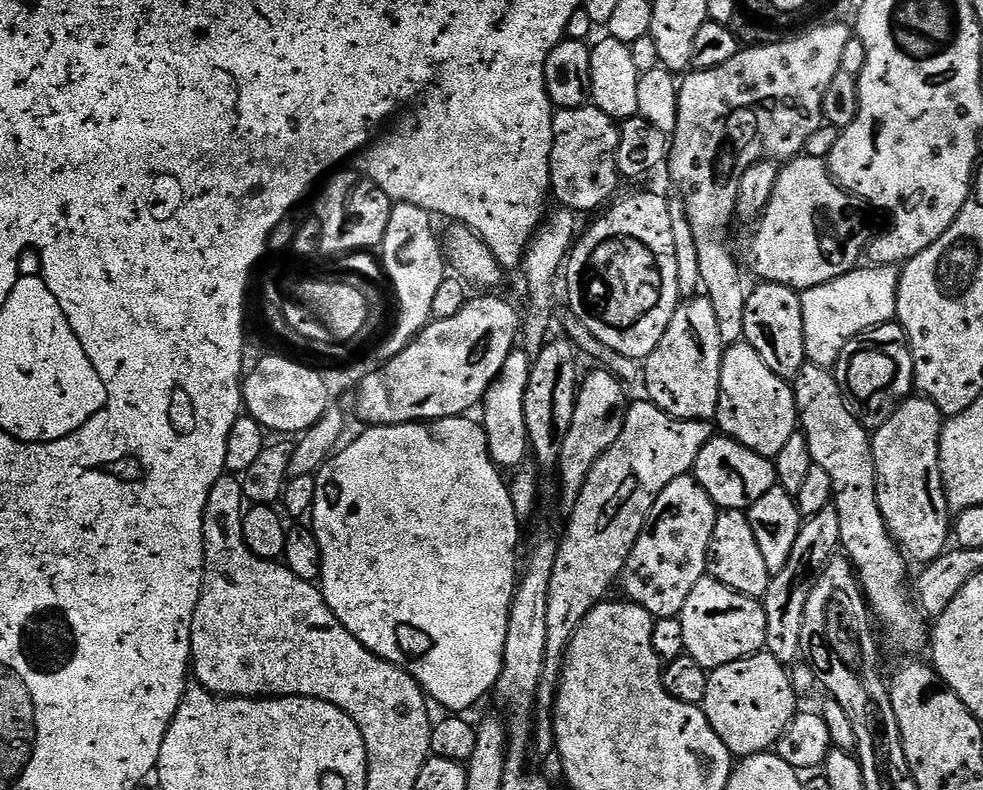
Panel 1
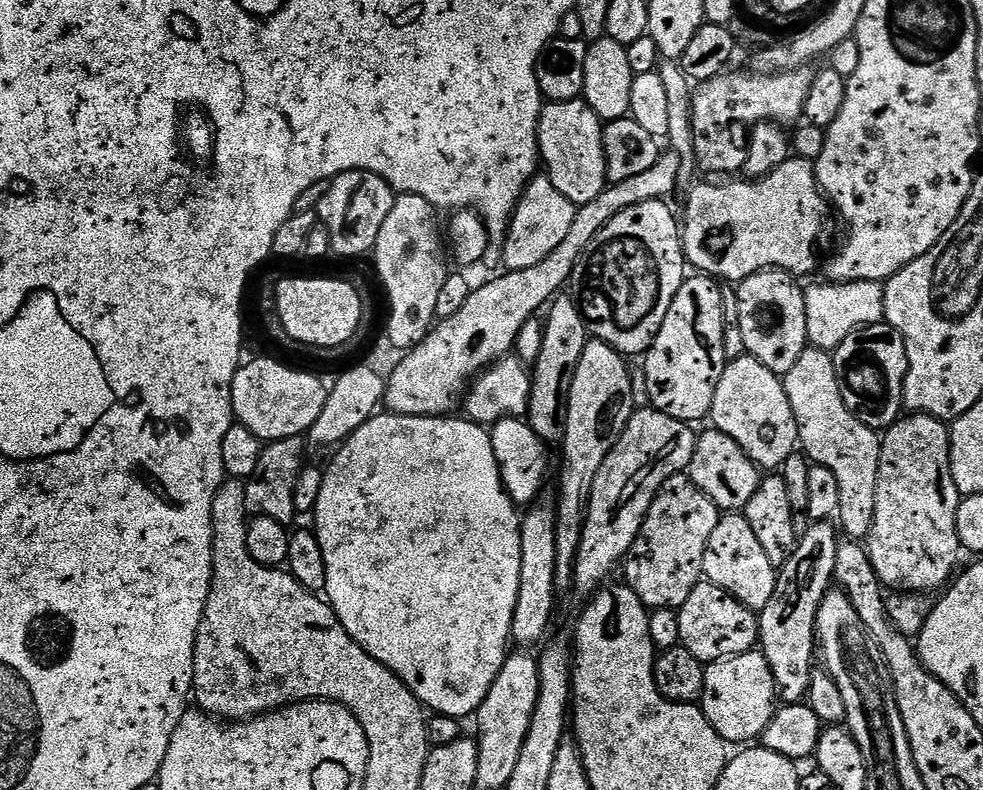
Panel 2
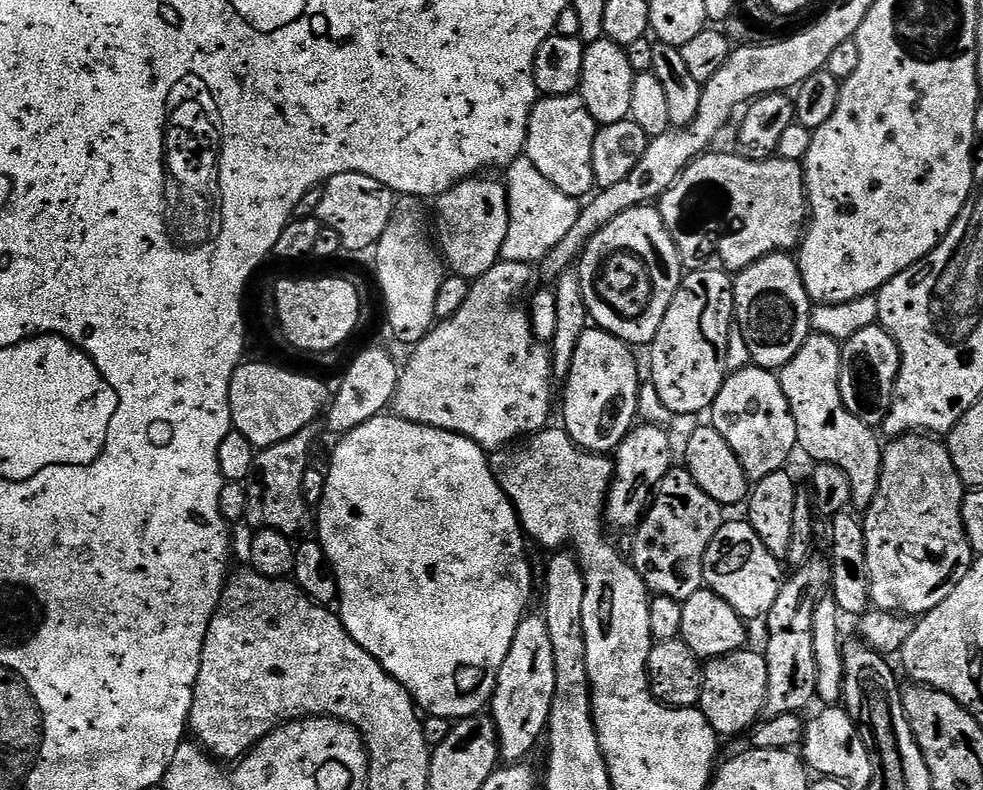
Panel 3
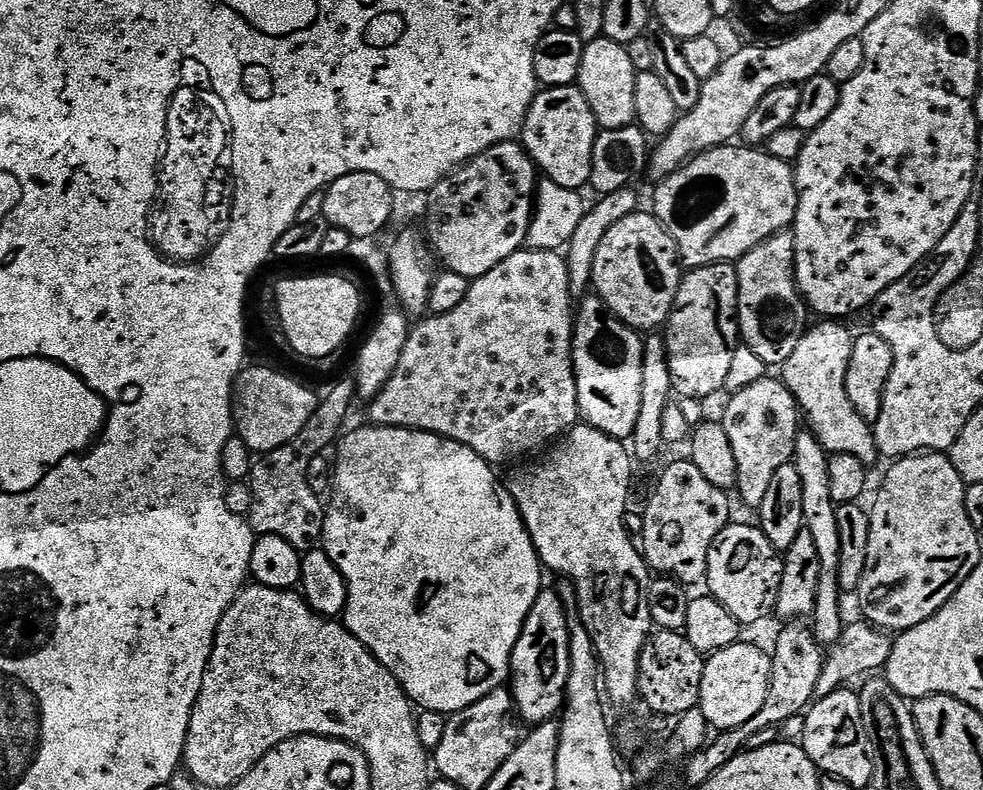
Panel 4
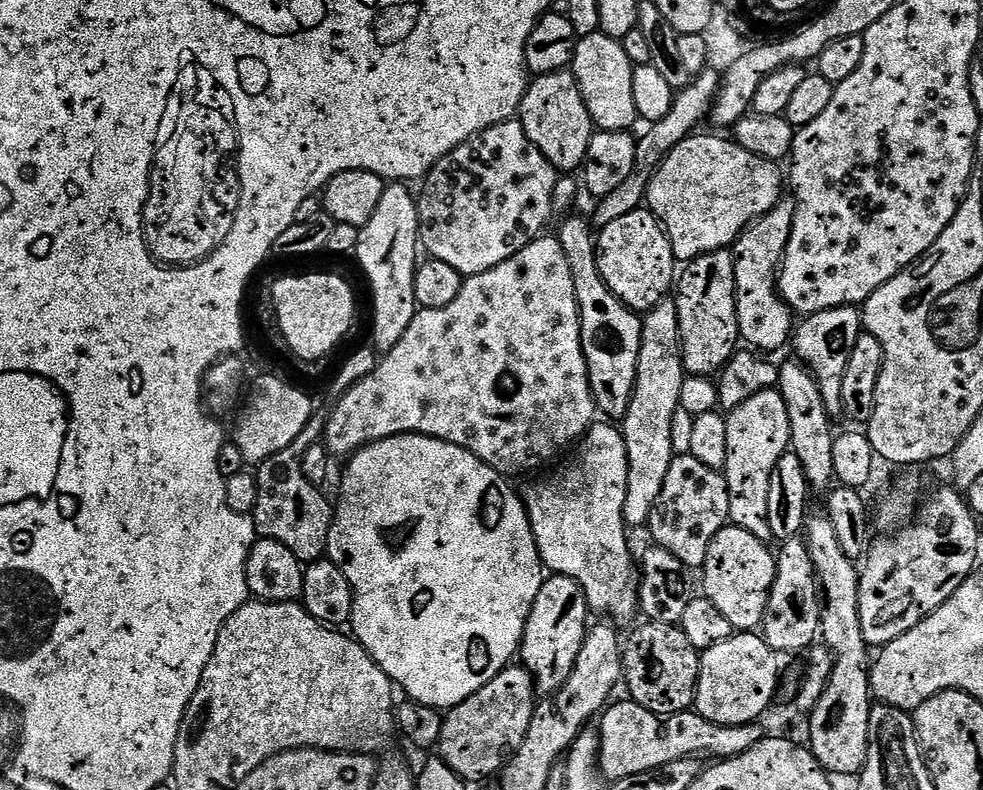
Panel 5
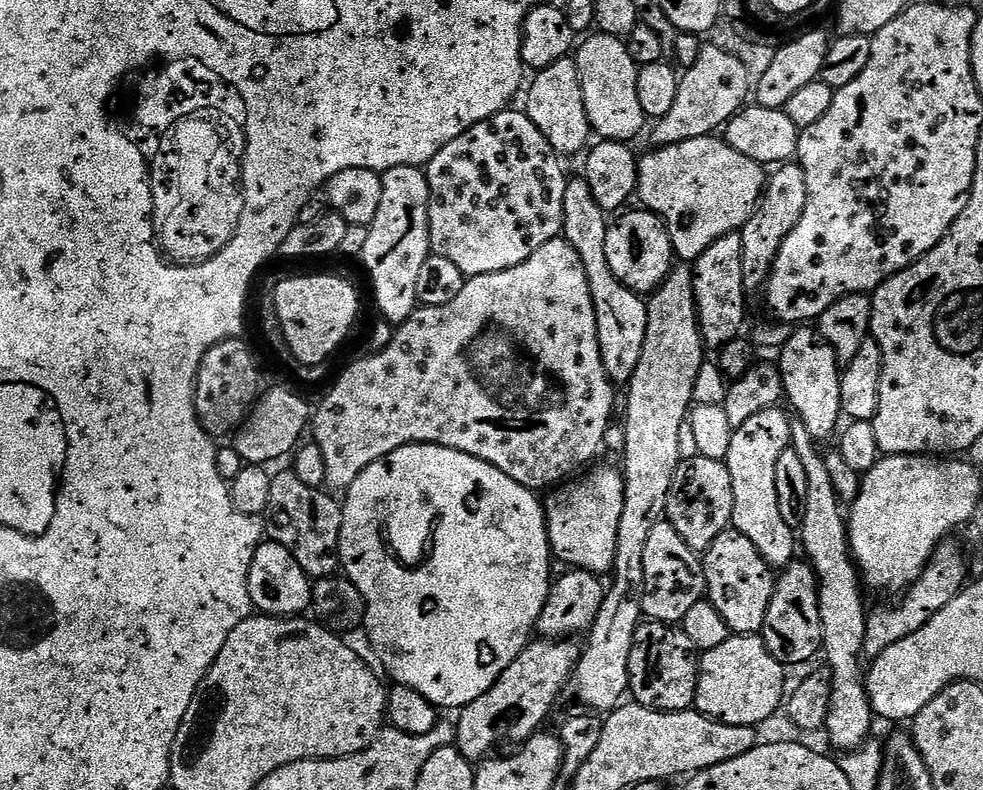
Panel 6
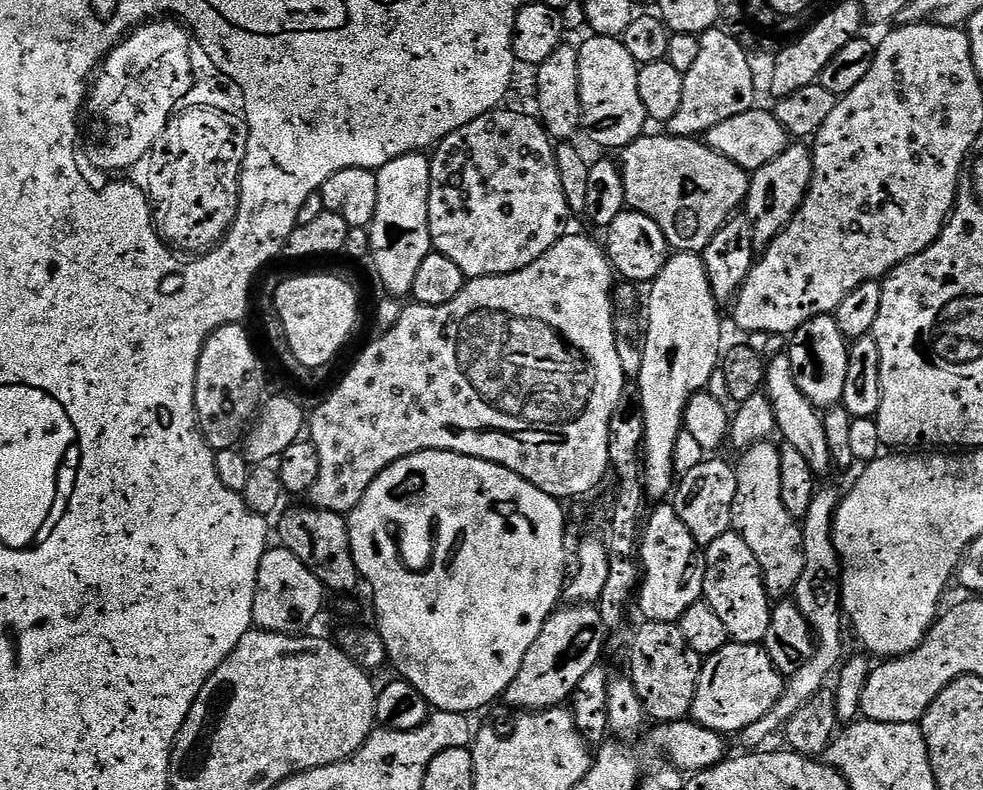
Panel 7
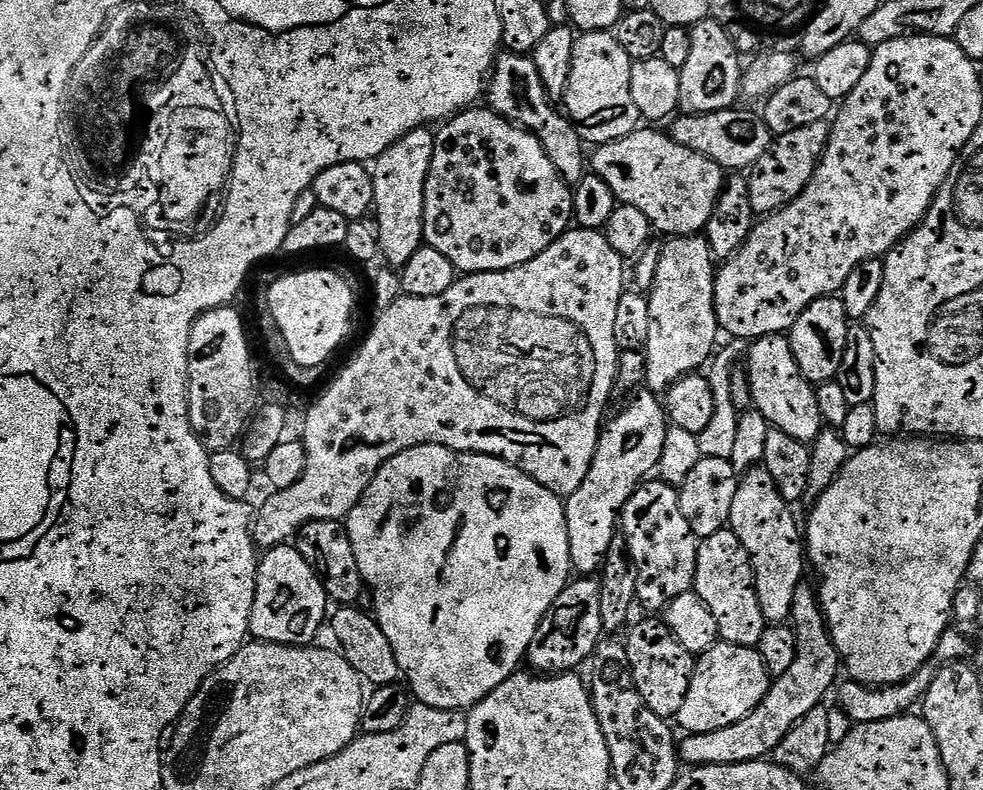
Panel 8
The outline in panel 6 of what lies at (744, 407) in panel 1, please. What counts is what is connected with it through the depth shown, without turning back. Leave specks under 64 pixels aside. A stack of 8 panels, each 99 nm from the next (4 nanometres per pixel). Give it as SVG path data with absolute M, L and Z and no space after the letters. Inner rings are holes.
M777 406L754 414L754 418L734 429L726 461L734 494L731 527L746 534L746 538L754 542L758 554L762 554L765 562L776 570L787 568L793 563L795 556L792 555L798 552L797 533L784 521L778 506L778 458L789 451L793 426L789 413L782 409Z

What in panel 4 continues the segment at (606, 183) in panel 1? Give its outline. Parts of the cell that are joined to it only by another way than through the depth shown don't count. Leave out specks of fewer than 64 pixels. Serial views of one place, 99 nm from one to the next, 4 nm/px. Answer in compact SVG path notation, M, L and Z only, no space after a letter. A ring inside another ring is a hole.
M567 84L561 88L537 91L522 133L525 152L536 163L537 169L558 186L583 189L592 179L592 155L598 135L598 125L579 87Z

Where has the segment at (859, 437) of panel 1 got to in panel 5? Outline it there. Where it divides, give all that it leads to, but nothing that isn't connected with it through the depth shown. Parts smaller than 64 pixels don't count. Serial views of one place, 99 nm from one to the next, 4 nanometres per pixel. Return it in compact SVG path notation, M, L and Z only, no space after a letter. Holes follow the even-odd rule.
M859 307L831 308L814 312L803 317L794 332L795 355L801 364L811 372L818 382L829 413L836 414L843 409L842 382L846 374L846 366L850 362L850 354L854 354L854 346L862 335L862 312Z

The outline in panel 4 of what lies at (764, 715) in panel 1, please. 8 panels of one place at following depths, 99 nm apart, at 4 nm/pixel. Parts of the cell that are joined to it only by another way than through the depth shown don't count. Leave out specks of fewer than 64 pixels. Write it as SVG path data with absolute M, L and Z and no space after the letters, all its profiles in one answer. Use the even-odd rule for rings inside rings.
M737 642L722 650L711 653L704 661L702 670L702 690L698 710L713 729L721 732L740 728L766 702L768 687L772 685L772 657L767 651L752 644Z

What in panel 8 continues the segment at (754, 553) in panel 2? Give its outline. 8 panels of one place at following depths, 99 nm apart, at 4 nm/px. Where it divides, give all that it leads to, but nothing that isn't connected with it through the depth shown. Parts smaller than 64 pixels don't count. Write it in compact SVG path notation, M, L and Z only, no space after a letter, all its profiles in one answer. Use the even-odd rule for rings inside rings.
M730 530L715 532L699 541L694 590L702 598L702 602L706 602L710 614L714 614L714 622L718 622L720 640L723 643L737 644L743 648L756 648L759 645L766 621L762 606L758 602L756 575L752 573L752 558L742 546L740 539Z

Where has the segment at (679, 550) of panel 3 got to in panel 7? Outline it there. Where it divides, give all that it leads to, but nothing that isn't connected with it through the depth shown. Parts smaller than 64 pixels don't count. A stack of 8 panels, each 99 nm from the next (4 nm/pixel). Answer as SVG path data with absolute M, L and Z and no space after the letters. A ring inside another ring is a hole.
M704 458L696 466L686 469L679 473L678 479L674 484L674 491L670 496L672 509L686 522L686 530L696 540L697 545L707 546L714 538L718 538L722 533L729 531L732 522L732 502L736 497L736 470L731 463L727 464L724 460L710 460Z

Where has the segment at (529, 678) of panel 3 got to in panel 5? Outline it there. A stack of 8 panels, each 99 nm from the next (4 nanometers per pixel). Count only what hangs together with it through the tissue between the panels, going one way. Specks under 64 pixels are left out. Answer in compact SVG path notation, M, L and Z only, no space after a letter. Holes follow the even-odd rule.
M549 575L544 581L544 588L538 594L538 598L532 607L532 613L528 619L528 628L524 631L524 642L520 645L518 653L523 667L535 670L537 693L555 694L572 674L572 667L576 663L578 654L584 645L584 636L564 637L564 628L567 624L580 624L584 620L584 612L589 611L588 600L584 597L582 589L577 588L575 582L567 576Z

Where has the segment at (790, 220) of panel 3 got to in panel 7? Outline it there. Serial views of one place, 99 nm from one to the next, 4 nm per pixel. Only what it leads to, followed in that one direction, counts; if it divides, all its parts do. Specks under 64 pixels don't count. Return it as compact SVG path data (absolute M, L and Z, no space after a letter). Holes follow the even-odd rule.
M648 135L637 136L619 153L624 203L658 222L669 249L703 253L716 229L747 201L749 173L699 139Z

